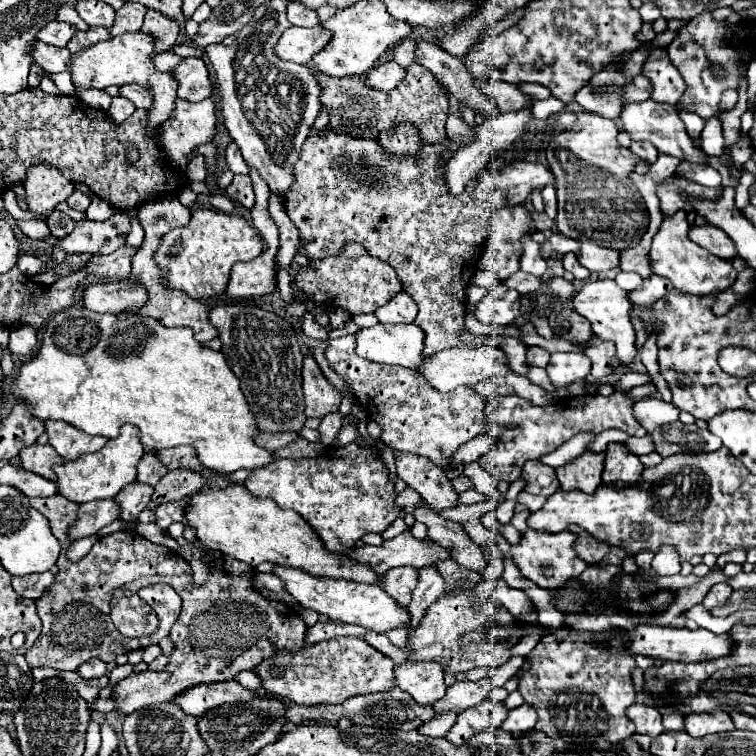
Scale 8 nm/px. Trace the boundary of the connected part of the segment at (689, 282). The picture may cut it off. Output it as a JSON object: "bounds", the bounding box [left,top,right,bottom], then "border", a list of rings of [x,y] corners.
{"bounds":[649,210,737,294],"border":[[[677,210],[675,214],[663,214],[663,222],[659,232],[653,236],[653,244],[649,250],[651,270],[659,276],[665,276],[673,282],[673,286],[685,294],[711,294],[713,290],[727,290],[729,284],[725,278],[737,278],[729,260],[717,256],[701,256],[703,248],[689,238],[689,220],[685,210]]]}

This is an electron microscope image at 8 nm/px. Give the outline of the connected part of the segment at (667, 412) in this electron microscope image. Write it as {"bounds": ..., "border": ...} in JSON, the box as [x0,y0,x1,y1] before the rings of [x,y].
{"bounds":[633,398,679,434],"border":[[[643,398],[643,400],[635,402],[633,412],[635,412],[637,422],[649,434],[655,428],[671,424],[671,422],[675,422],[679,418],[679,408],[677,406],[673,406],[669,402],[663,402],[663,400],[657,400],[657,398]]]}

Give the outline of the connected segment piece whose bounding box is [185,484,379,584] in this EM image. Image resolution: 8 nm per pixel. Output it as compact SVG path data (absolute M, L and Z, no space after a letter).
M233 484L227 488L203 488L191 496L185 506L185 524L195 530L195 538L211 550L229 554L249 566L259 566L261 562L287 564L303 568L313 576L345 578L365 584L377 584L379 576L367 566L355 564L343 554L327 552L321 538L309 530L303 518L293 510L281 510L269 498L257 498L249 494L243 484Z

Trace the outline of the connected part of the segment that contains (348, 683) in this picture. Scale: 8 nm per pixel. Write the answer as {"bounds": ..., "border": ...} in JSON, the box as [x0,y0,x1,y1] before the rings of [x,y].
{"bounds":[255,638,395,704],"border":[[[333,638],[301,648],[297,654],[277,654],[273,662],[263,662],[255,672],[263,678],[263,688],[297,704],[341,704],[357,694],[371,694],[395,688],[395,664],[379,650],[359,638]]]}

